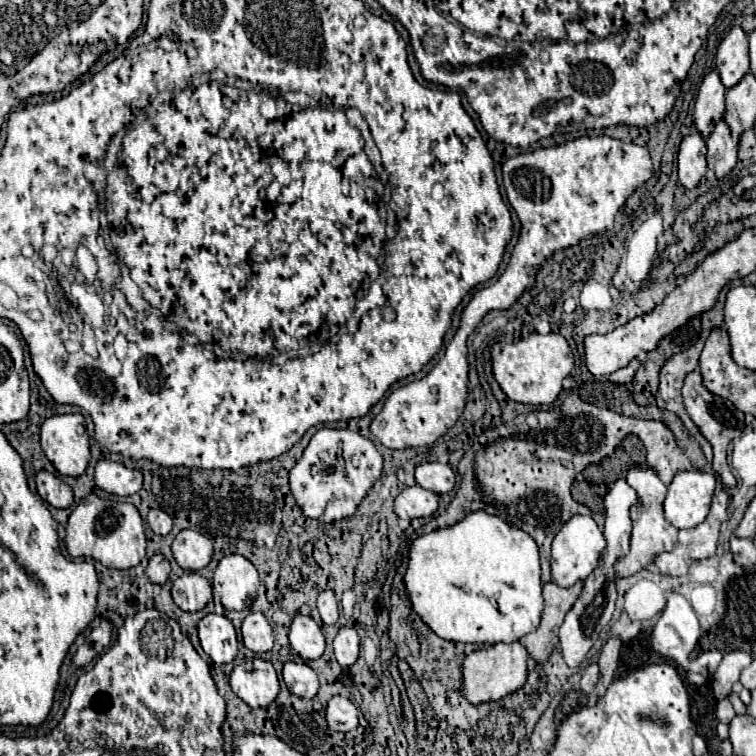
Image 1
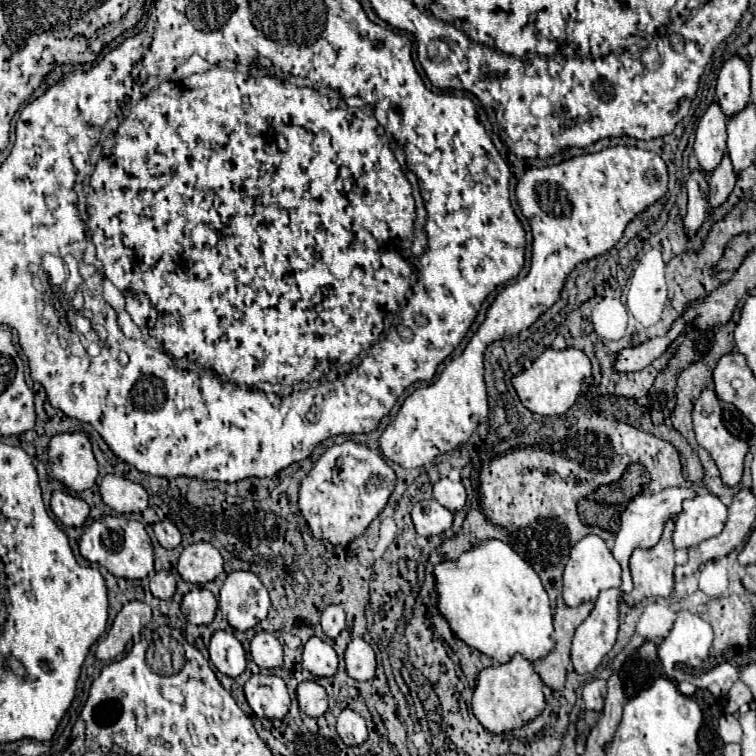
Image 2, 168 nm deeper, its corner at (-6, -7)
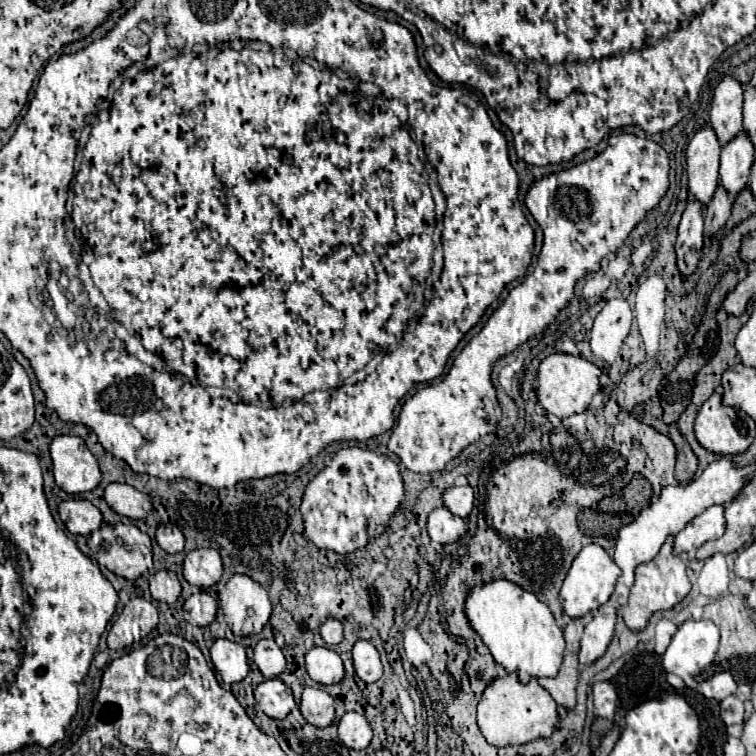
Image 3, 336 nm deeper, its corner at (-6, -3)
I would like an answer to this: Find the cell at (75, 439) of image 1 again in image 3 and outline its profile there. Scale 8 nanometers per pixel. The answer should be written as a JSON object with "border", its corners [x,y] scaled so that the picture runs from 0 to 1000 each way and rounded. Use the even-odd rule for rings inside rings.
{"border":[[[75,577],[67,585],[67,608],[73,638],[89,653],[123,648],[134,638],[126,603],[104,577]]]}

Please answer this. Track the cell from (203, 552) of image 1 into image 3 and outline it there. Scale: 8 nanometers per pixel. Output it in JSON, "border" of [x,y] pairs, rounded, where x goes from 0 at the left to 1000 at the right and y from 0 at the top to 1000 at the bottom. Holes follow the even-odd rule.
{"border":[[[261,725],[242,741],[242,762],[253,775],[274,778],[290,770],[295,759],[292,735],[282,725]]]}

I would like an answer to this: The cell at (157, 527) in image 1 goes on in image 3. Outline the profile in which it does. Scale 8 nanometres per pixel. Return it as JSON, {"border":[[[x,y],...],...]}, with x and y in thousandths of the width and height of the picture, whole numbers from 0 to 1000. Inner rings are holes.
{"border":[[[210,693],[208,696],[208,706],[205,706],[205,714],[208,720],[224,730],[224,733],[231,733],[231,730],[239,730],[242,728],[242,706],[239,701],[231,696],[231,693]]]}

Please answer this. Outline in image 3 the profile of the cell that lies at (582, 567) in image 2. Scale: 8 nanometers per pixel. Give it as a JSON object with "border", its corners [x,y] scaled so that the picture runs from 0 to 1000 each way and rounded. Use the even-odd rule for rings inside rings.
{"border":[[[776,720],[769,725],[769,730],[761,735],[755,754],[750,757],[750,765],[742,775],[739,794],[745,799],[745,807],[755,817],[769,817],[771,812],[790,807],[795,799],[800,799],[813,780],[813,767],[819,765],[819,751],[811,743],[811,738],[800,730],[798,722],[792,720]]]}

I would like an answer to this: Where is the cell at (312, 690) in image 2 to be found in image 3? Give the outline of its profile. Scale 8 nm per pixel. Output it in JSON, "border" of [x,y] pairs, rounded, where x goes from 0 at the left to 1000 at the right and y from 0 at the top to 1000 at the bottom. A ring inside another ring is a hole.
{"border":[[[403,907],[401,921],[398,921],[398,944],[403,947],[406,955],[411,955],[422,963],[435,960],[443,950],[440,923],[425,910]]]}

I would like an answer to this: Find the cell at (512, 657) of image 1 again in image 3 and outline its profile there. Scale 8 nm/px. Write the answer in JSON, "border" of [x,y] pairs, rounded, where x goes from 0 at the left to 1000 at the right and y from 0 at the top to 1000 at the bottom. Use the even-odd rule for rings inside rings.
{"border":[[[676,889],[665,897],[655,897],[639,915],[631,931],[631,958],[652,987],[671,987],[671,984],[694,984],[708,976],[729,974],[737,958],[737,931],[724,921],[724,913],[710,902],[700,899],[692,905],[684,889]]]}

